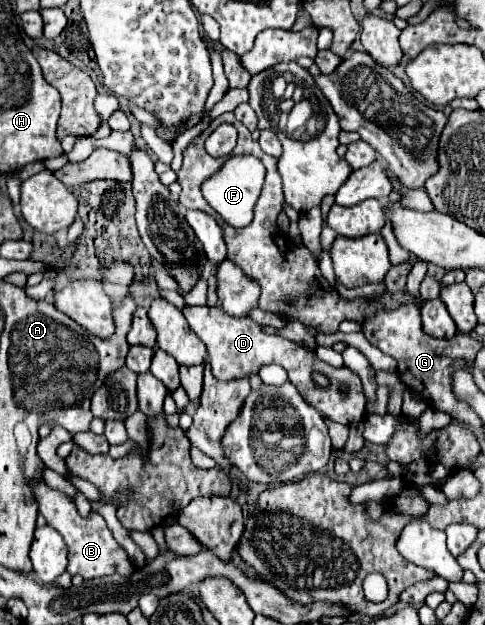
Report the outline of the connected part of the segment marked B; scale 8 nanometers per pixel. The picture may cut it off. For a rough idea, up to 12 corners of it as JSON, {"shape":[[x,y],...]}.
{"shape":[[36,482],[40,514],[68,546],[68,572],[84,580],[132,576],[104,518]]}

